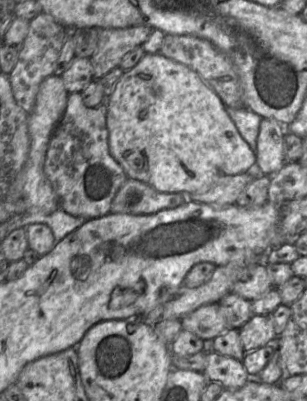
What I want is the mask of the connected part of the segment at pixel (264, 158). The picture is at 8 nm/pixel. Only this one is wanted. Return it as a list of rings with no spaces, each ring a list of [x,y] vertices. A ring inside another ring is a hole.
[[[262,118],[259,134],[257,138],[257,152],[255,153],[256,165],[255,165],[255,169],[250,172],[255,172],[255,175],[272,176],[273,174],[275,174],[278,170],[282,168],[282,166],[286,163],[284,137],[287,134],[289,133],[286,131],[285,126],[280,124],[277,120],[273,118]]]

